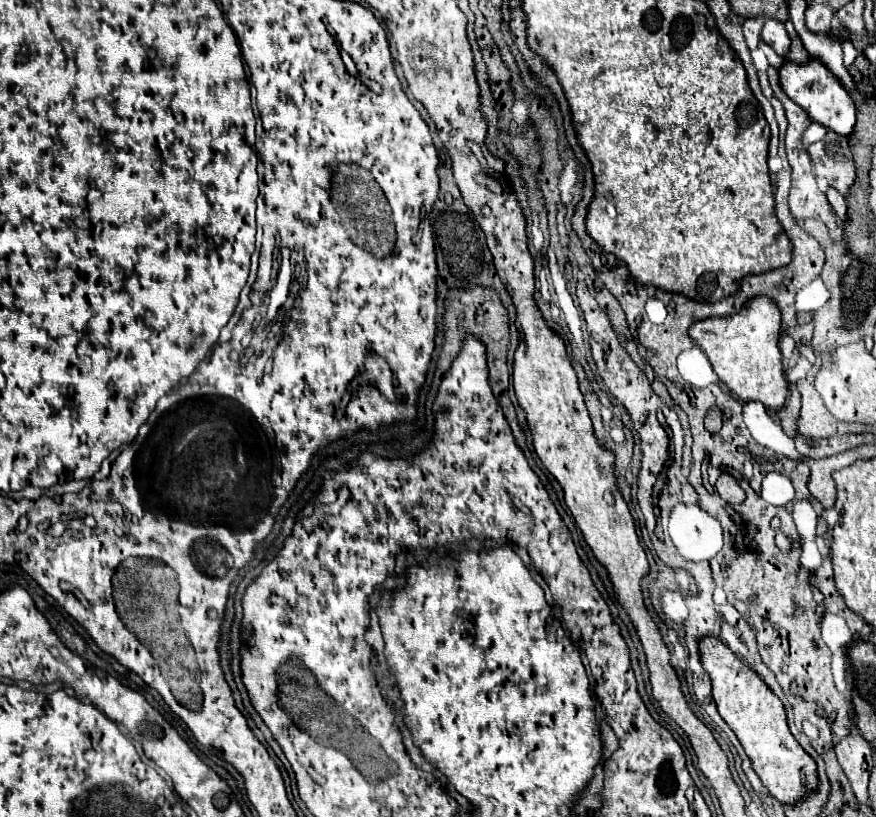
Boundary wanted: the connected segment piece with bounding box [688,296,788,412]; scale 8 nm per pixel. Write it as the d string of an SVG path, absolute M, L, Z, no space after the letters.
M752 298L744 310L726 318L706 318L688 330L690 338L708 356L720 382L740 402L762 402L768 410L780 410L788 396L788 382L782 370L782 356L778 350L780 340L780 310L774 308L770 298Z

